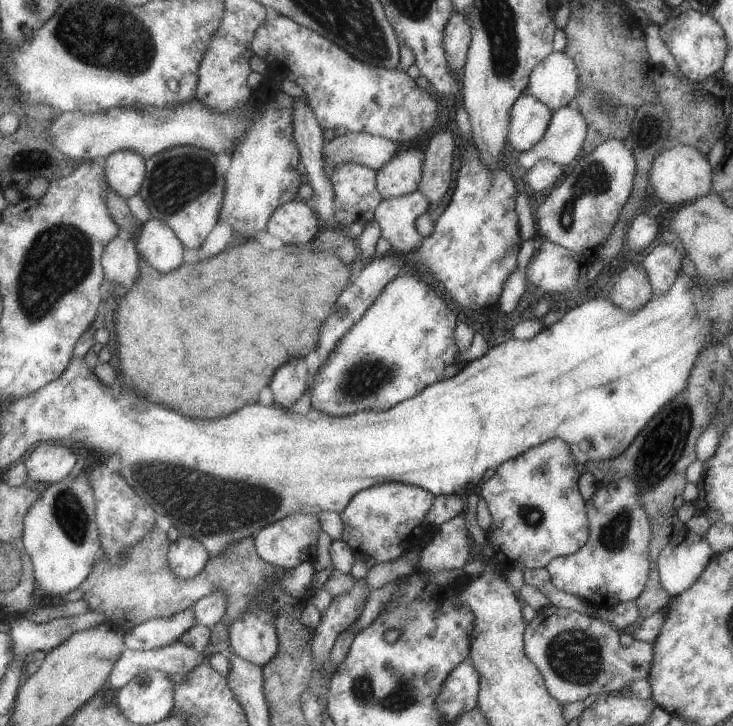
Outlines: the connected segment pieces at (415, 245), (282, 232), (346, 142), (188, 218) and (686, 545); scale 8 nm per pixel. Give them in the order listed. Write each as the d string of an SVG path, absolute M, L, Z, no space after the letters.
M419 189L410 195L383 199L383 202L377 207L375 220L381 225L383 237L391 244L391 248L407 256L410 252L418 251L423 246L424 236L417 230L415 220L421 214L430 212L432 208L433 204L431 204L429 197Z
M298 198L275 211L267 232L278 237L284 245L303 246L318 237L321 230L319 217L311 205Z
M347 133L326 140L325 156L331 171L347 163L357 163L378 171L398 151L398 142L369 133Z
M181 145L154 154L146 160L147 180L145 180L140 193L150 208L152 218L168 224L187 249L201 248L206 238L219 224L223 199L226 195L226 174L231 164L231 154L223 153L221 156L215 156L207 149L191 145Z
M688 531L681 542L671 540L659 551L656 558L663 590L671 599L687 590L699 578L713 555L706 536Z

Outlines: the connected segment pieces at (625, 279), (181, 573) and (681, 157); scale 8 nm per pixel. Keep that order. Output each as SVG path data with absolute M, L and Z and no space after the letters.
M631 263L619 274L608 299L617 308L631 313L639 311L652 297L651 289L645 269Z
M181 535L170 544L170 570L182 579L199 576L210 561L210 552L199 540Z
M675 145L671 148L662 150L653 160L649 171L649 184L651 191L659 198L661 202L678 207L684 203L705 196L710 192L711 186L711 169L712 166L707 162L706 155L702 155L699 151L689 145Z

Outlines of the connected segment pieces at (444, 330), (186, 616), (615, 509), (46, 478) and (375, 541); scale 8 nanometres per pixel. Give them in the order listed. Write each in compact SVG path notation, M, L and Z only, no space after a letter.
M406 272L393 279L379 295L363 318L341 338L323 364L313 367L310 383L311 406L321 412L346 417L361 411L386 411L396 404L412 399L433 383L442 381L443 370L455 362L455 314L431 290L419 273Z
M194 606L189 607L172 617L151 619L136 626L125 634L126 646L136 651L166 647L179 641L181 636L197 624Z
M627 477L596 485L584 507L588 518L588 539L577 552L555 557L546 564L550 583L557 590L578 596L598 609L610 609L619 603L634 601L644 589L651 565L648 548L652 530L648 514L640 503L639 485Z
M42 442L31 450L24 461L29 469L30 480L52 485L71 474L77 464L77 456L65 446Z
M385 483L359 492L342 512L344 520L343 540L347 541L357 554L357 560L362 561L367 568L379 563L388 563L403 556L403 554L418 549L427 543L425 536L432 531L427 523L427 516L433 506L433 495L430 490L407 483Z

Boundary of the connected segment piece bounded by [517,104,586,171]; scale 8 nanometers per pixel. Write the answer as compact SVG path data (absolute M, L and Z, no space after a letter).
M569 104L562 106L552 111L549 124L533 150L518 153L517 163L526 171L539 159L564 167L579 154L585 135L584 118Z

